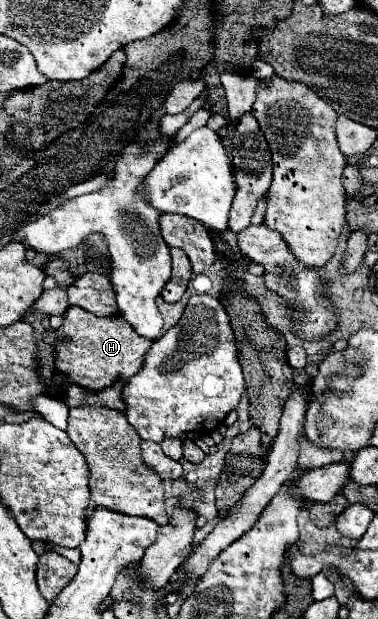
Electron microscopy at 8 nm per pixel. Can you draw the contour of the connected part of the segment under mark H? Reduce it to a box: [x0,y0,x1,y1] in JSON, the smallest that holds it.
[53,307,153,391]

